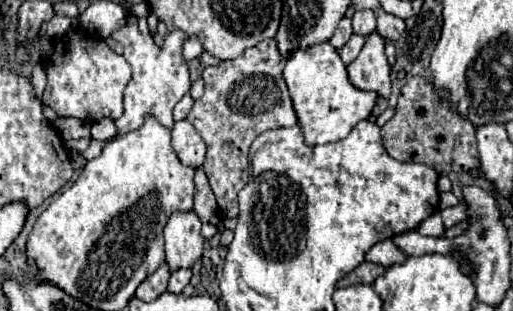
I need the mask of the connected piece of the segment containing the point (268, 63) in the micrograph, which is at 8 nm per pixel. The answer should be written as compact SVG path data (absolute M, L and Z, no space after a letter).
M271 38L247 48L245 54L235 60L207 66L201 74L205 92L199 100L195 100L187 120L207 144L207 160L203 170L225 218L237 218L237 194L249 180L247 152L251 142L265 130L289 128L297 124L293 102L289 98L287 84L279 74L279 66L285 66L285 60Z

